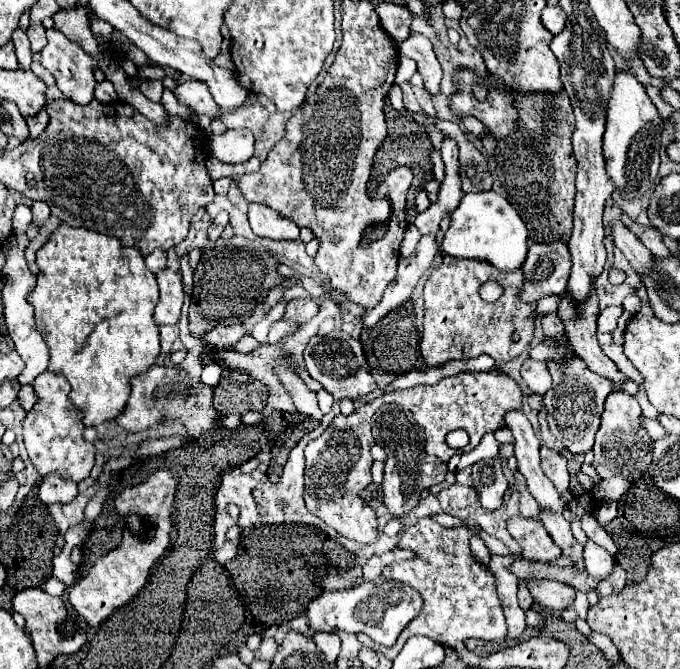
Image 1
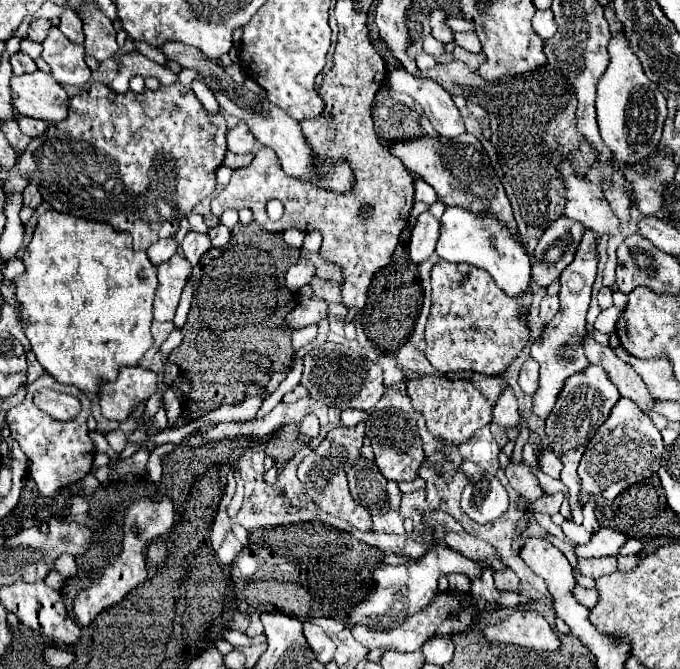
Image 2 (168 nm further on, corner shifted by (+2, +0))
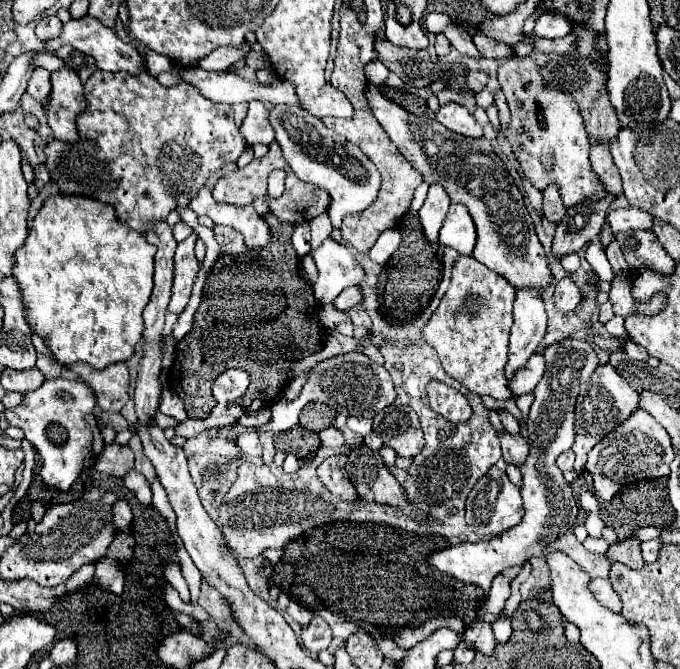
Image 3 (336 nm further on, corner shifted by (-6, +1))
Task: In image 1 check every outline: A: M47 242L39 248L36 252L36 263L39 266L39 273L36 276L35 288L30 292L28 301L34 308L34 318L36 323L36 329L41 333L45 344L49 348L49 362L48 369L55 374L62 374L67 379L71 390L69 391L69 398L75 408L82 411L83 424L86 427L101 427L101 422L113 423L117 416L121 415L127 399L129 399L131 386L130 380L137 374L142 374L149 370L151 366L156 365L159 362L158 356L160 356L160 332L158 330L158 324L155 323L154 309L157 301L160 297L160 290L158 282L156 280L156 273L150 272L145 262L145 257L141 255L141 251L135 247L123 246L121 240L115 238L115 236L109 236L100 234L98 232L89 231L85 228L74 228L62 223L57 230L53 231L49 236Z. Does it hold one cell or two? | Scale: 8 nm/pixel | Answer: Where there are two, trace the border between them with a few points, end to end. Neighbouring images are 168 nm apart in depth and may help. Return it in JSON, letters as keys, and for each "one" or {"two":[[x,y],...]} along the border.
{"A":"one"}

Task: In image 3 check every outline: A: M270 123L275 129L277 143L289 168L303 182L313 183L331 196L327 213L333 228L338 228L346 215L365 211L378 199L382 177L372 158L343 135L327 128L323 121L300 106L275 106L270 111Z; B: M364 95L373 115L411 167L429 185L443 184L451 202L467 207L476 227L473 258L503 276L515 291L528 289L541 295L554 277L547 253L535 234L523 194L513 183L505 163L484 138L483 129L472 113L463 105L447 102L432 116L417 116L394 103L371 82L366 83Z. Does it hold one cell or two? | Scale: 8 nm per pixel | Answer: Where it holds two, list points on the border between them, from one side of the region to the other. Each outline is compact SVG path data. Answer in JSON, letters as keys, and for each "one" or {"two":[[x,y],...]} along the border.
{"A":"one","B":{"two":[[432,115],[438,122],[453,132],[468,137],[483,138]]}}

